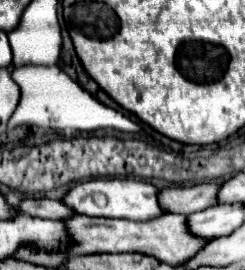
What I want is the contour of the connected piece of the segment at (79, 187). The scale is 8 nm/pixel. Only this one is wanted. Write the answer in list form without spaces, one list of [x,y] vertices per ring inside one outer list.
[[[94,178],[88,182],[80,182],[74,188],[70,188],[62,204],[72,208],[76,214],[86,216],[102,216],[102,218],[126,218],[126,220],[152,220],[156,216],[162,216],[158,200],[156,200],[156,188],[148,182],[130,180],[130,178]]]

